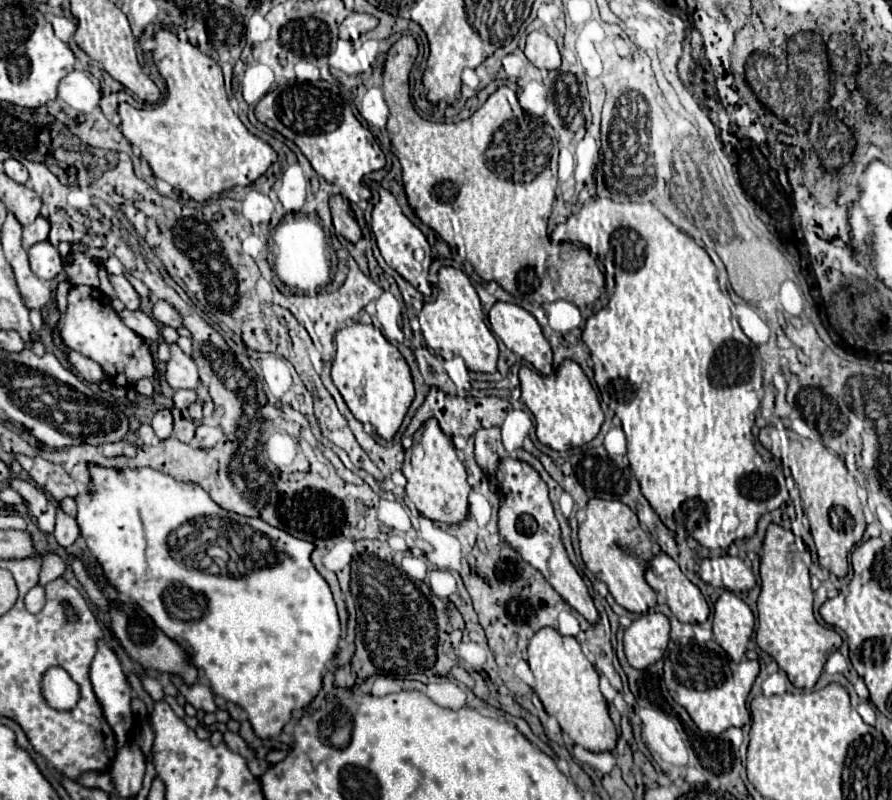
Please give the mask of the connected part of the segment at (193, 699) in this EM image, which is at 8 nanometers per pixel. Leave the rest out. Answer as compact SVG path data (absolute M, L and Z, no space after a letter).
M171 676L171 682L177 686L177 690L185 696L185 700L197 708L197 710L205 710L205 712L215 712L217 706L213 702L213 692L211 688L203 686L203 684L193 684L193 686L187 686L181 676Z

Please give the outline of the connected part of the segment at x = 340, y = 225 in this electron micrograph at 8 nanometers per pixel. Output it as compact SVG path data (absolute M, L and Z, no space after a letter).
M333 196L329 200L329 206L331 206L332 222L337 234L341 234L345 240L349 242L357 242L362 237L361 228L355 220L355 214L349 206L349 202L343 198L343 196Z

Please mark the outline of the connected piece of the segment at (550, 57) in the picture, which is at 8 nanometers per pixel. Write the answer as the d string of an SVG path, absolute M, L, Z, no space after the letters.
M535 30L527 36L525 56L533 66L543 70L557 70L561 66L561 56L555 40L541 30Z

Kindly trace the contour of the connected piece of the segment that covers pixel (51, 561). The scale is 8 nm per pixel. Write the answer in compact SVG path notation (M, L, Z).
M51 552L51 554L47 554L47 556L43 558L43 568L41 568L41 578L39 578L39 582L47 584L47 582L63 576L65 570L67 570L67 562L65 562L59 554L53 554L53 552Z

